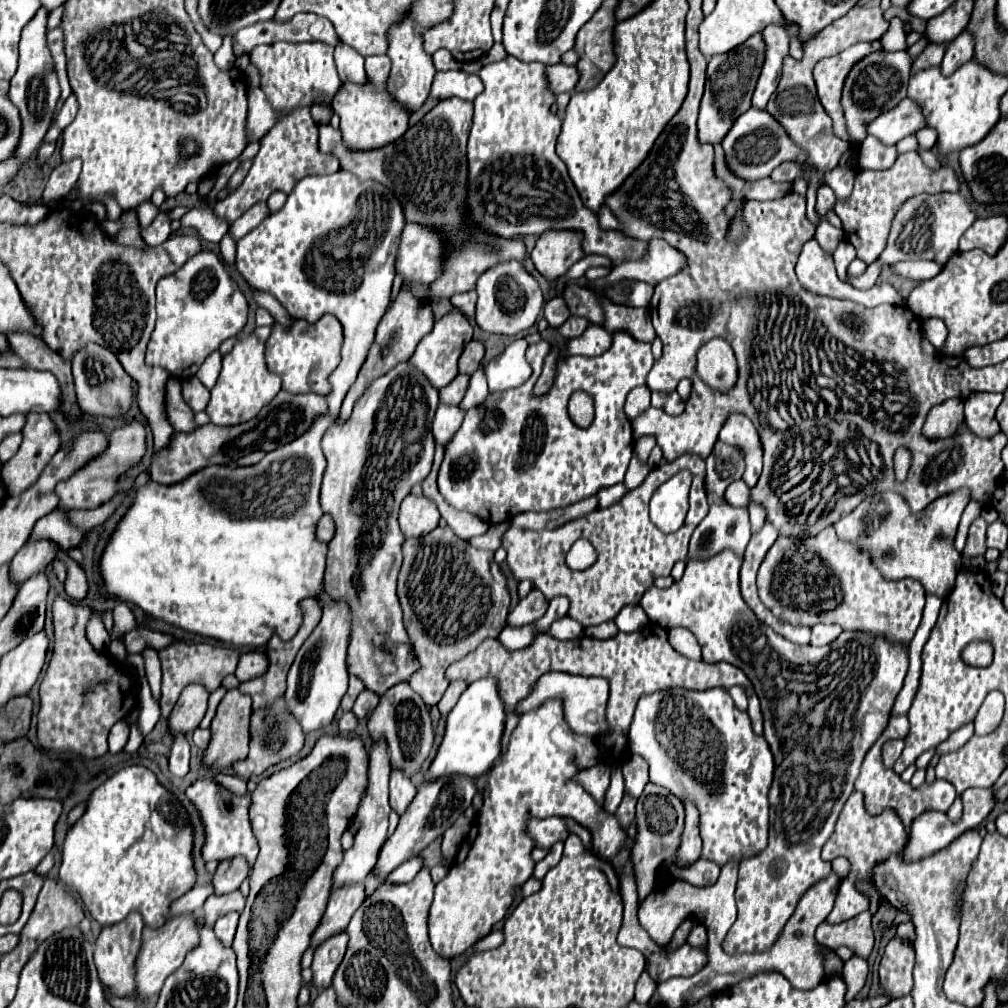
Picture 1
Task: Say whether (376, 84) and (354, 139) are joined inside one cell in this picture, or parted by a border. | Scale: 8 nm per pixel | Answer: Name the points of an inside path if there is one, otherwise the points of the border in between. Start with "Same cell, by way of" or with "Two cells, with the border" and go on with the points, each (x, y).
Same cell, by way of (354, 138)

